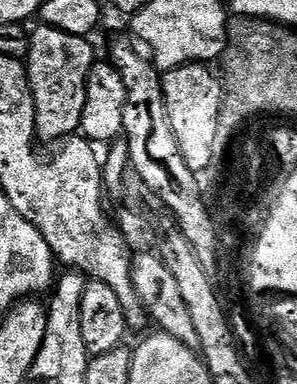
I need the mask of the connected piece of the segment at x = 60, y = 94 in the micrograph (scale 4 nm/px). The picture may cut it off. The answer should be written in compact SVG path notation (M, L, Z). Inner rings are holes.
M52 25L31 29L25 54L27 82L35 100L35 132L54 133L58 139L70 137L82 126L87 76L97 60L87 37L69 35Z

